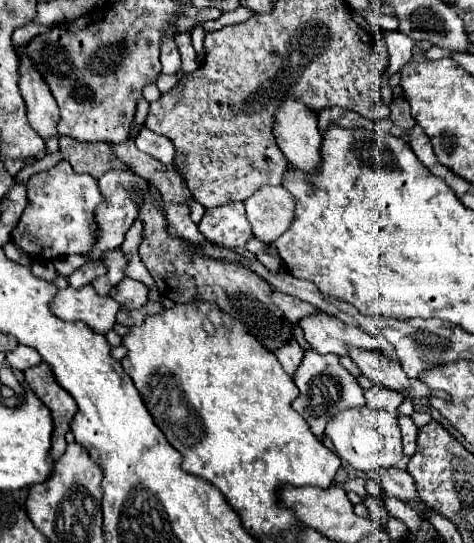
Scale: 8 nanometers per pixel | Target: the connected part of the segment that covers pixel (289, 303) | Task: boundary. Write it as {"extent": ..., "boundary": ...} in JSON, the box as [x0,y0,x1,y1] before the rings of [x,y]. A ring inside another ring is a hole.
{"extent":[271,290,321,338],"boundary":[[[275,290],[275,292],[271,294],[271,300],[283,310],[285,318],[295,326],[295,336],[297,336],[297,338],[301,338],[301,334],[299,334],[299,332],[301,332],[301,330],[299,330],[299,320],[305,318],[305,316],[311,316],[311,314],[319,314],[319,312],[321,312],[319,308],[315,308],[315,306],[311,306],[311,304],[299,300],[299,298],[287,296],[287,294],[279,292],[279,290]]]}

